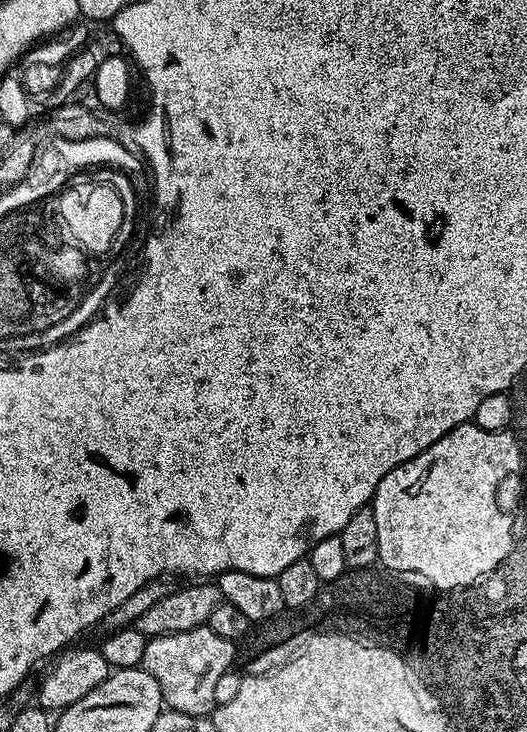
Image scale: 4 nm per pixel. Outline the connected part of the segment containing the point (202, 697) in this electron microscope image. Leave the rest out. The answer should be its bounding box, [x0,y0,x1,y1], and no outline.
[142,626,238,716]

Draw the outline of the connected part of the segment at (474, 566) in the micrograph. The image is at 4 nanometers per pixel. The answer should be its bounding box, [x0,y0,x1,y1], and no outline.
[370,422,503,585]

